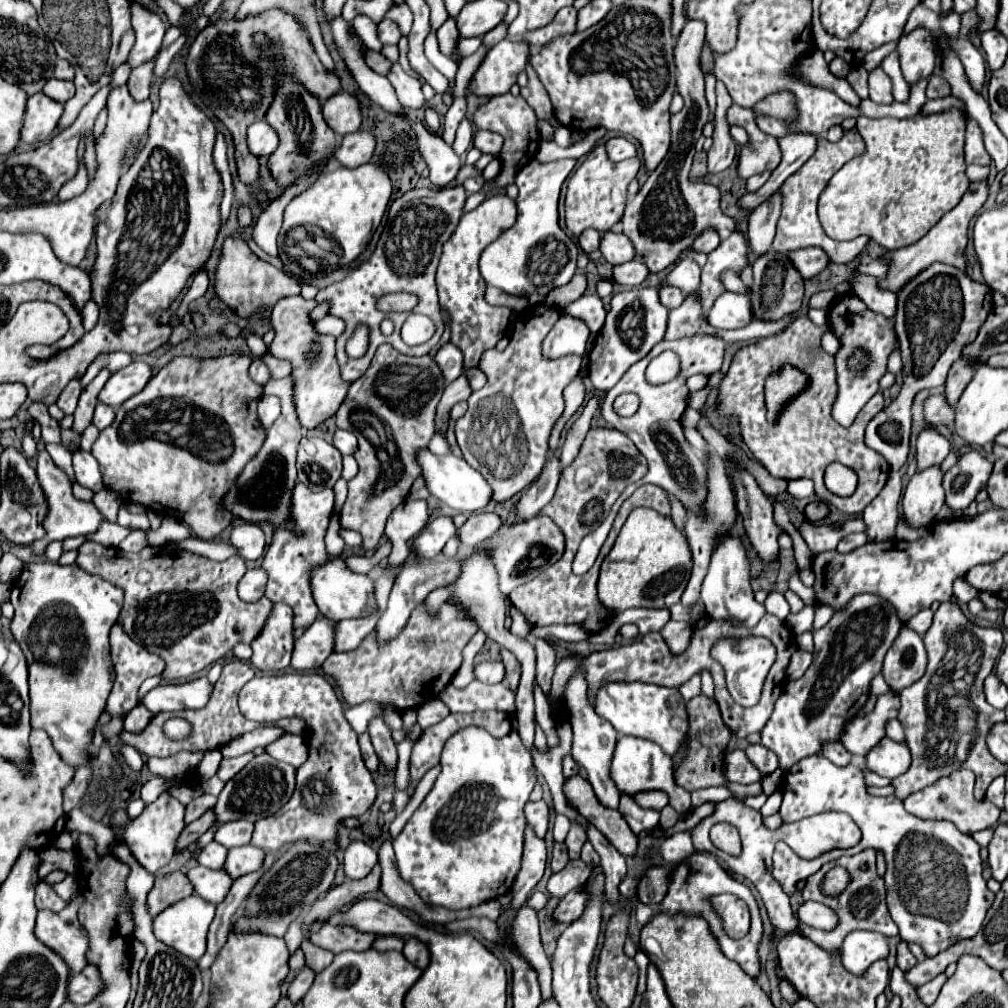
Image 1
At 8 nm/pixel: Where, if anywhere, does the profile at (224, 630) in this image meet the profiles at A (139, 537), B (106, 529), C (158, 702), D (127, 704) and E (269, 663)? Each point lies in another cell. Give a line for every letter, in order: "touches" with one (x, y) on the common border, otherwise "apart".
A: touches (131, 552)
B: touches (101, 543)
C: touches (177, 681)
D: touches (142, 646)
E: touches (264, 624)

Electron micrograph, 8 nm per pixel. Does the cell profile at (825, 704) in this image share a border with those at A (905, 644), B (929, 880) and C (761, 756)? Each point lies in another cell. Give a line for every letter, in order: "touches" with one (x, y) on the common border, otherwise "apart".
A: touches (889, 647)
B: touches (802, 758)
C: touches (772, 751)

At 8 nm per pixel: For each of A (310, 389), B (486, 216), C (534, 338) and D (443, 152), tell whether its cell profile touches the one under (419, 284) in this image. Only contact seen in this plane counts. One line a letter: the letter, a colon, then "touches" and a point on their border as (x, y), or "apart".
A: touches (338, 363)
B: touches (439, 259)
C: apart
D: touches (439, 187)

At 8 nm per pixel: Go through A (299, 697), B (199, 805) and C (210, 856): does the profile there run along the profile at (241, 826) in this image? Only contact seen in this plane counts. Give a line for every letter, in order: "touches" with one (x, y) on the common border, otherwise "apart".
A: touches (252, 832)
B: apart
C: touches (221, 843)

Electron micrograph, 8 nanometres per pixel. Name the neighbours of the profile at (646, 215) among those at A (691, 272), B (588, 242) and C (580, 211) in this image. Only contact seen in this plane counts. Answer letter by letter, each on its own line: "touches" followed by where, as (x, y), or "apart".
A: touches (673, 264)
B: apart
C: touches (624, 210)

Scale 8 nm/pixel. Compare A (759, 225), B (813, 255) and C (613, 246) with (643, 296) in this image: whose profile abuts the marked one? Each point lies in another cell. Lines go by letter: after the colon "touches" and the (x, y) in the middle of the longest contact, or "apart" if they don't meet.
A: apart
B: apart
C: apart

